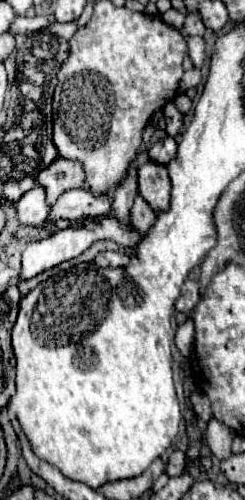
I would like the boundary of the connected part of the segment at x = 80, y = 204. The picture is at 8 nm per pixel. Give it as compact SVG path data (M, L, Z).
M77 188L77 190L63 192L57 198L57 202L51 206L47 222L55 222L59 218L77 220L81 216L103 216L109 210L111 210L111 202L107 194L93 196L85 188Z

